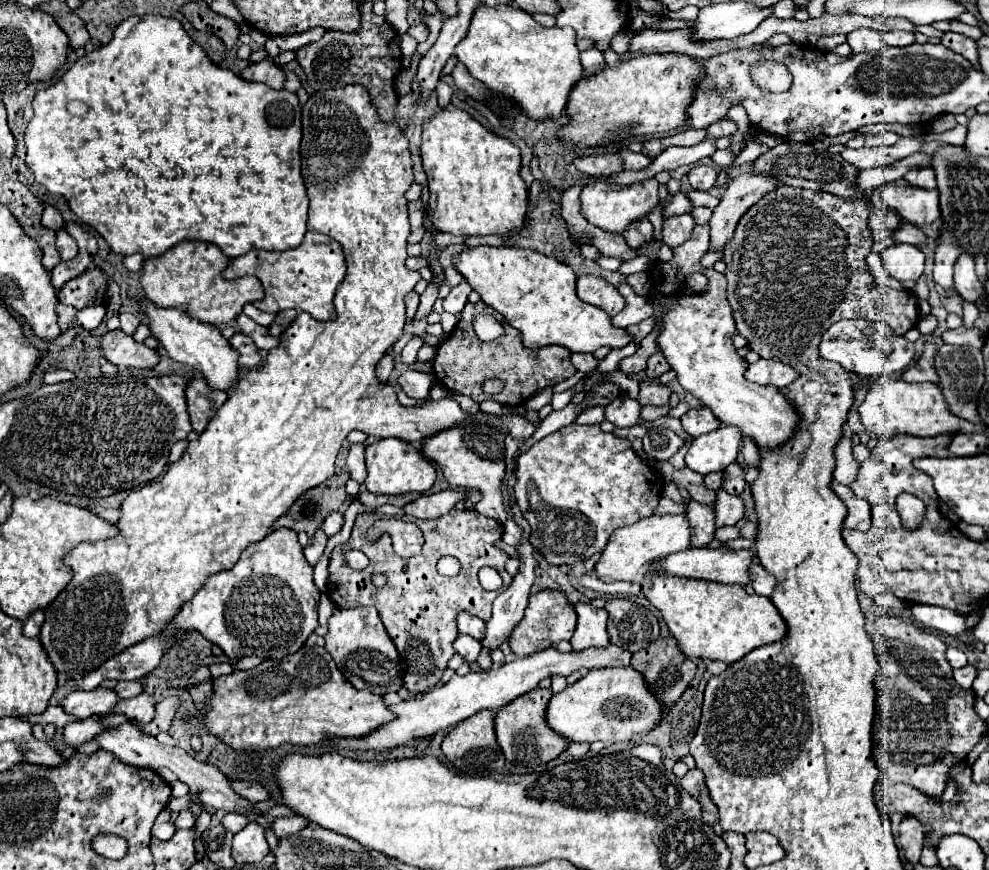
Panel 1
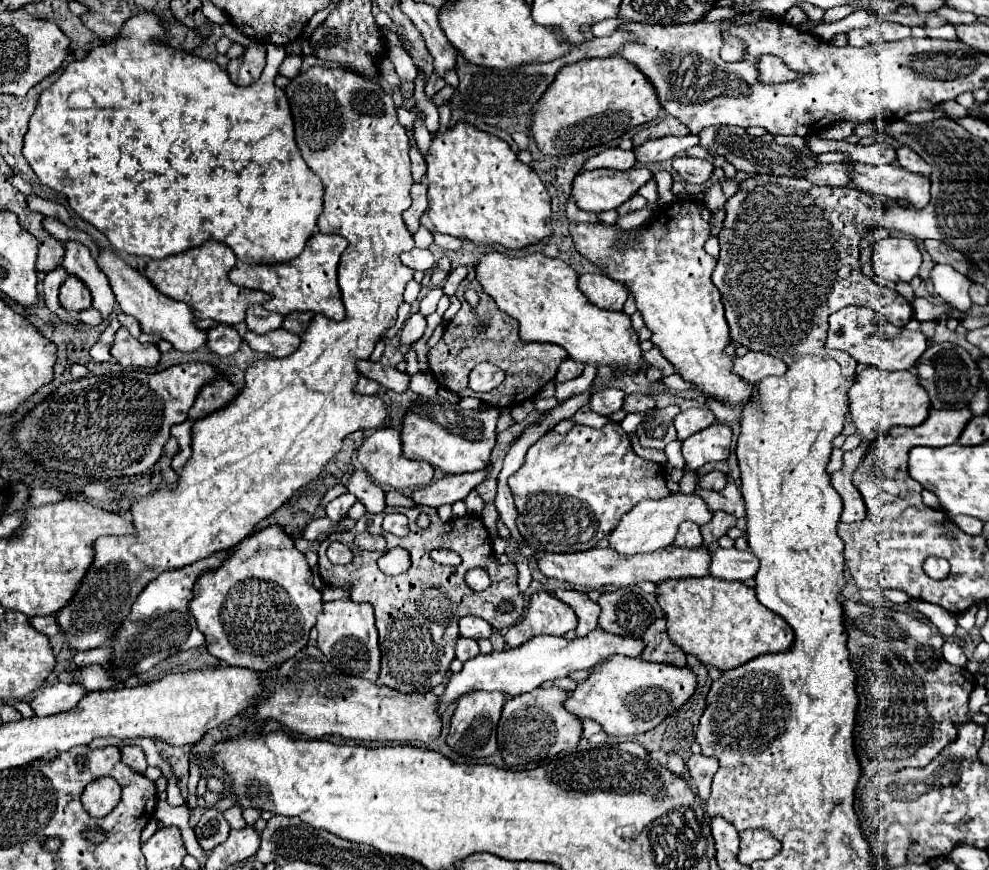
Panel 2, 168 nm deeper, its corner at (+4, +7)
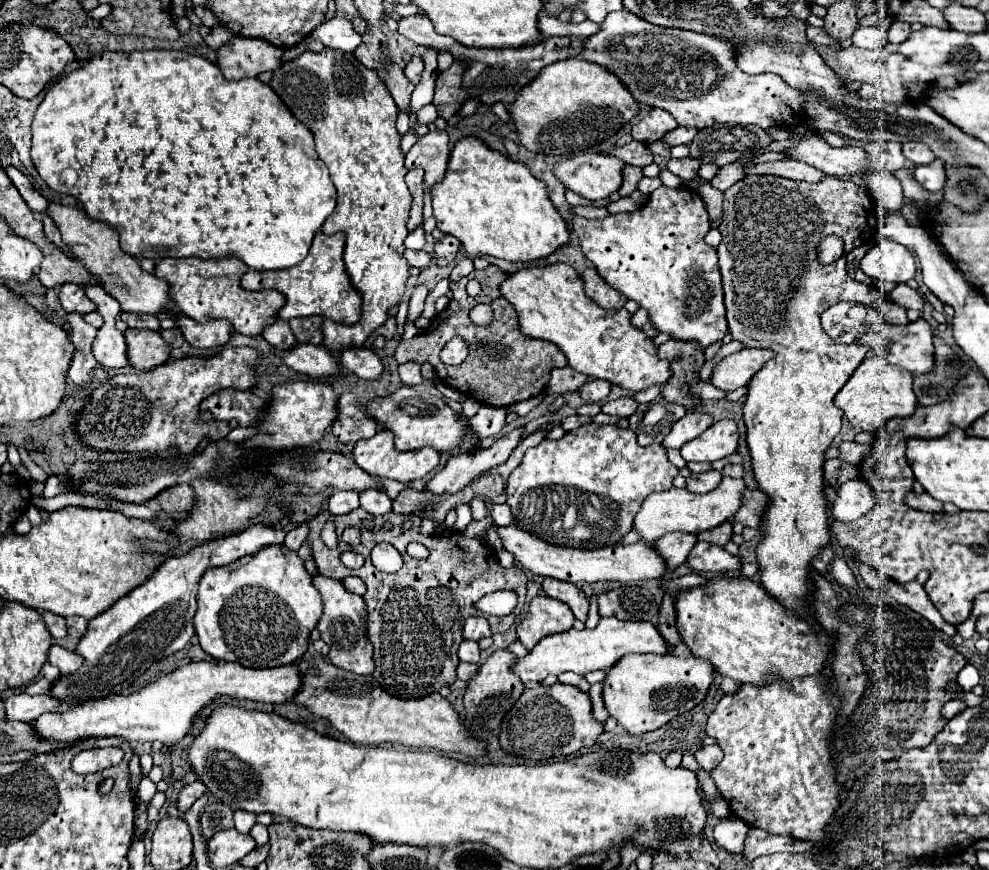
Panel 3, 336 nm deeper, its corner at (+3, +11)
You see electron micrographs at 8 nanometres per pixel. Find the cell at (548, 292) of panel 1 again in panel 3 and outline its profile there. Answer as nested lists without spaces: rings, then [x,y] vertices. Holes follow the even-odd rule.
[[[567,263],[521,269],[515,275],[509,275],[507,281],[503,281],[501,293],[509,303],[515,305],[515,311],[519,315],[521,333],[525,333],[527,337],[533,337],[533,339],[545,339],[545,341],[555,343],[565,353],[569,367],[583,375],[611,381],[613,385],[619,385],[621,389],[627,389],[627,391],[645,391],[653,385],[661,387],[671,377],[669,361],[661,361],[657,357],[657,347],[655,347],[653,339],[647,337],[641,329],[637,329],[631,323],[631,313],[627,309],[615,311],[615,309],[599,307],[593,299],[587,297],[585,289],[583,289],[583,279]]]

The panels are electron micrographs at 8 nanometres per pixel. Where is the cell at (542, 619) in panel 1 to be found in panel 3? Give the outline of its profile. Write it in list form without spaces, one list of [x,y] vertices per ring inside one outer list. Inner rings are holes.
[[[537,595],[529,603],[529,611],[523,621],[517,625],[519,641],[527,649],[533,649],[543,637],[567,631],[573,625],[573,619],[575,617],[565,603],[545,595]]]

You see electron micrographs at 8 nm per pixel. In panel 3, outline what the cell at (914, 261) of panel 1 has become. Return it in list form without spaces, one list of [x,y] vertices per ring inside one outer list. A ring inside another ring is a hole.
[[[881,239],[861,259],[861,271],[885,283],[907,283],[915,277],[917,269],[915,257],[907,247],[889,239]]]

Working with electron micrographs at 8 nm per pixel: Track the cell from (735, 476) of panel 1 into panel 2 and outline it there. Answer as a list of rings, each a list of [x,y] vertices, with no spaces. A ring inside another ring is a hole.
[[[710,471],[708,475],[700,477],[700,485],[702,487],[708,487],[712,491],[722,491],[728,483],[728,475],[722,473],[722,471]]]

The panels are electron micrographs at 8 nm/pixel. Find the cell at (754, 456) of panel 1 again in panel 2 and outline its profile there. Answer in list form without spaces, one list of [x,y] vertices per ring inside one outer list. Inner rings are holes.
[[[710,401],[710,409],[714,411],[716,421],[720,421],[720,423],[728,423],[728,425],[740,423],[740,413],[742,413],[742,409],[726,407],[726,405],[718,403],[718,401]]]

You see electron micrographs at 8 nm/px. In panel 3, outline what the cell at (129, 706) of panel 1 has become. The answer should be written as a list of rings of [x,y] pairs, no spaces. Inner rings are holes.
[[[189,663],[181,669],[161,677],[159,681],[143,687],[133,695],[115,695],[113,699],[87,701],[83,705],[67,707],[63,711],[41,715],[33,721],[43,739],[49,741],[73,741],[89,737],[123,737],[127,741],[163,741],[165,745],[181,741],[195,715],[209,705],[215,697],[229,695],[235,699],[251,699],[263,703],[287,703],[301,689],[301,673],[295,663],[273,669],[247,669],[239,663]]]

